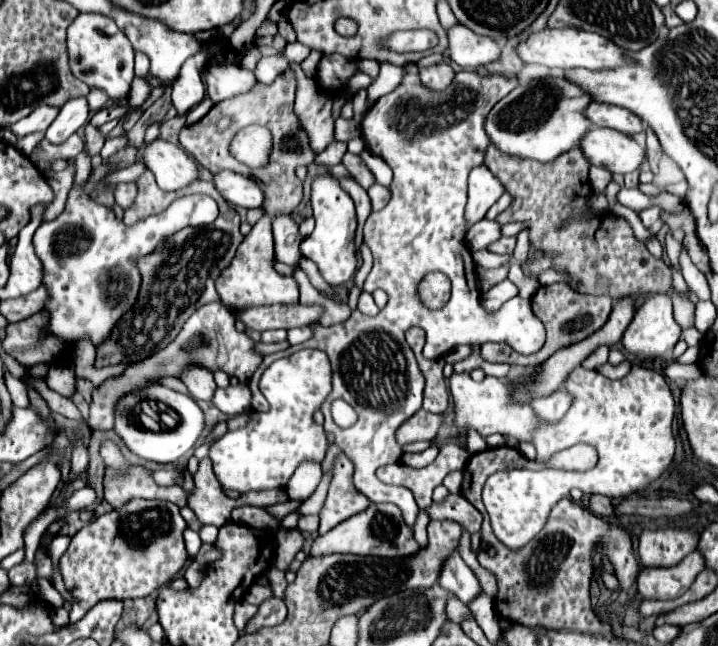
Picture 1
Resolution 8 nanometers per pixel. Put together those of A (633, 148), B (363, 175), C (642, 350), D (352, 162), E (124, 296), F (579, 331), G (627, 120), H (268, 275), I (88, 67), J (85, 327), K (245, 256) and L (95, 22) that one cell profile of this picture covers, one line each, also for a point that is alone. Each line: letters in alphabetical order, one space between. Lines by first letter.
A
B D
C
E J
F
G
H K
I L

